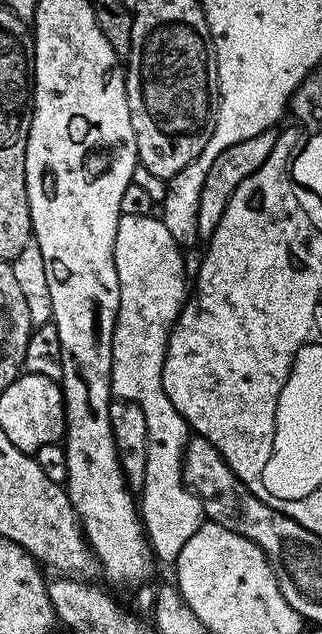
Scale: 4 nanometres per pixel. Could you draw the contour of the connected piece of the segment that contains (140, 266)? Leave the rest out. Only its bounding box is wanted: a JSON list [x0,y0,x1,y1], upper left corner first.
[112,213,206,564]

